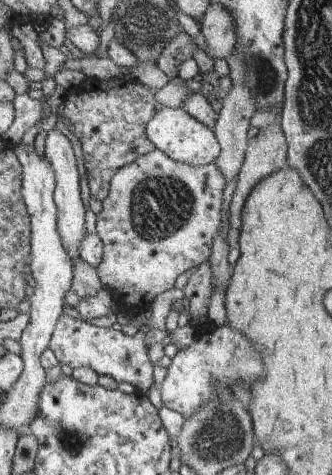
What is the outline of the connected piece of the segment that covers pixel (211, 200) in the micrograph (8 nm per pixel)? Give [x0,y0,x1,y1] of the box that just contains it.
[96,148,225,313]

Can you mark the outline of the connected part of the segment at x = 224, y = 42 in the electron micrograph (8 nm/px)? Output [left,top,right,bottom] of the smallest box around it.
[200,3,237,58]

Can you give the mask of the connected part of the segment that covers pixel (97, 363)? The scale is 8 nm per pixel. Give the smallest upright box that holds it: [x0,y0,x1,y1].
[49,314,154,395]

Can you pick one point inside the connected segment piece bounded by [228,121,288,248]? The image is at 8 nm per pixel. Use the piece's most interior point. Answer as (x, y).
(266, 153)

